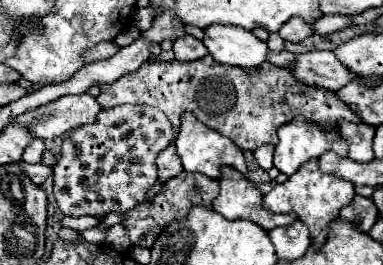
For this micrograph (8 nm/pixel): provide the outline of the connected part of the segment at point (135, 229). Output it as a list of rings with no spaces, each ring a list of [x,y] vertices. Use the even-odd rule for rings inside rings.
[[[182,172],[174,178],[170,178],[164,188],[148,202],[142,202],[140,206],[134,206],[132,210],[124,212],[124,220],[122,226],[128,232],[128,238],[132,242],[132,246],[142,246],[142,248],[152,248],[152,244],[156,242],[156,238],[162,234],[164,226],[168,226],[174,220],[182,220],[188,216],[188,212],[194,206],[204,206],[204,208],[212,208],[212,200],[216,198],[220,186],[218,180],[210,180],[204,174],[190,174],[190,172]]]

